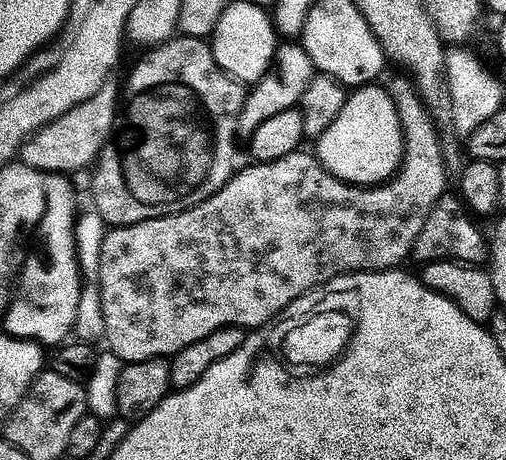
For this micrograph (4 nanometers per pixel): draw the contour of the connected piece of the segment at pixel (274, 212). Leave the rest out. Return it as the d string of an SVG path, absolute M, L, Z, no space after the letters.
M411 77L396 78L390 85L390 93L398 108L400 127L404 133L404 160L390 184L381 184L371 188L349 186L340 182L325 166L315 153L297 152L290 156L282 156L282 160L251 164L232 175L232 179L224 185L213 198L208 198L201 206L190 208L181 214L172 214L168 218L155 218L140 222L137 226L117 226L109 229L104 236L102 256L100 257L100 295L102 296L102 312L106 320L106 346L109 351L117 354L124 364L129 362L145 362L155 358L171 359L173 354L182 352L182 348L190 348L190 344L198 344L198 340L206 340L210 332L218 332L222 328L239 326L245 332L255 332L262 326L276 321L284 311L300 298L305 298L312 290L319 290L327 282L343 278L345 274L363 274L379 272L403 267L407 258L413 257L418 236L422 236L422 228L426 228L426 220L430 220L430 212L449 193L450 179L444 163L444 149L440 143L440 130L432 119L432 113L420 99L416 91L416 83Z

